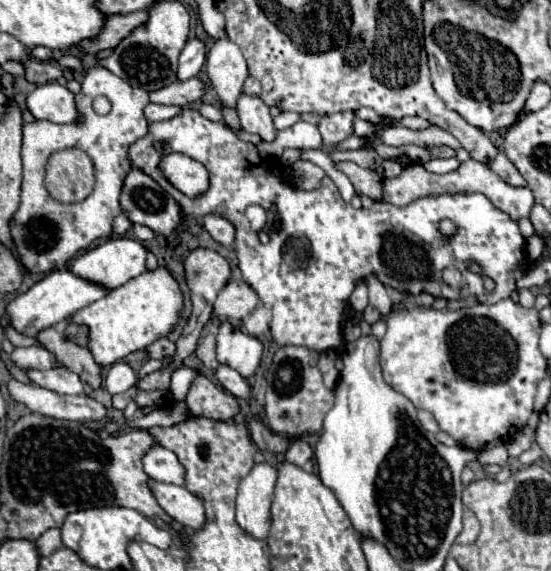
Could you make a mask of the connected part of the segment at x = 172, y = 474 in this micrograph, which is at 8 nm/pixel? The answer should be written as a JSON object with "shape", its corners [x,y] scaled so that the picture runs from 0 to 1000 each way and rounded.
{"shape":[[[279,781],[272,792],[258,802],[261,827],[283,841],[301,848],[323,848],[334,851],[334,816],[327,806],[319,806],[316,792],[305,792],[298,781]]]}

